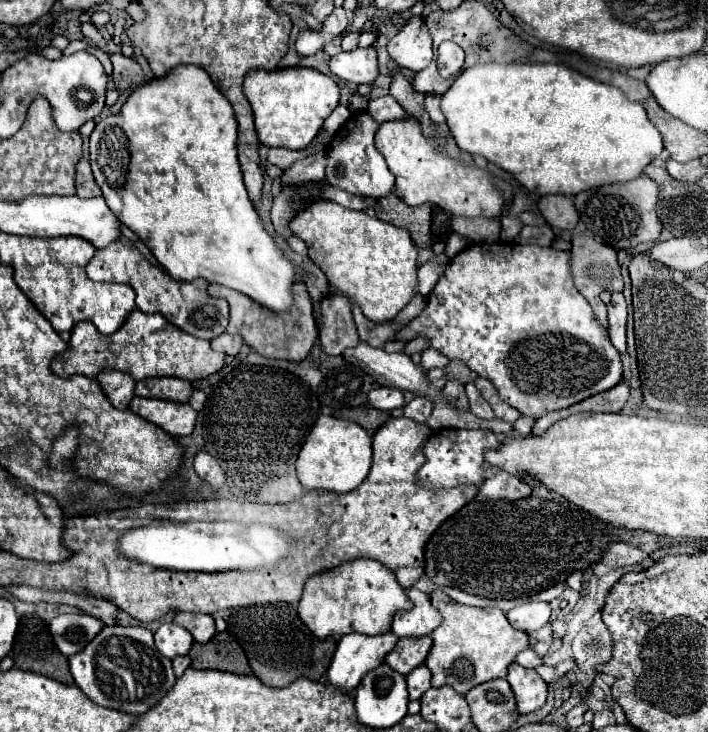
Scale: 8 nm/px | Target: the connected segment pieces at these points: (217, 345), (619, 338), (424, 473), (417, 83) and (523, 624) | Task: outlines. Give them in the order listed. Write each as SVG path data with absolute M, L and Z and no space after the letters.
M222 333L216 339L212 339L210 343L212 343L212 349L222 351L226 355L236 355L242 347L242 339L238 335L230 335L230 333Z
M612 293L612 301L608 303L608 329L610 341L620 351L626 353L626 301L622 293Z
M444 429L434 433L426 447L424 447L424 455L426 455L426 463L424 467L418 471L418 481L422 485L430 485L430 487L456 487L456 485L464 485L464 483L474 483L480 487L476 499L486 501L486 499L522 499L528 497L532 493L532 487L518 475L506 473L500 467L492 467L490 463L486 463L484 453L490 449L500 449L500 441L492 431L486 429Z
M436 61L430 67L418 71L416 77L414 77L414 81L412 81L412 87L416 91L420 91L420 93L438 93L438 95L444 95L450 89L450 85L452 85L450 79L442 79L438 75Z
M526 603L514 607L508 615L508 621L514 629L524 633L532 633L548 623L550 619L550 605L548 603Z

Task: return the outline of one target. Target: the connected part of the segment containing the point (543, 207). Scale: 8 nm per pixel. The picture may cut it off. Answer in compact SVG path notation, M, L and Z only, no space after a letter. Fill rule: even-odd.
M546 195L538 201L538 209L556 229L574 229L578 223L578 211L566 195Z

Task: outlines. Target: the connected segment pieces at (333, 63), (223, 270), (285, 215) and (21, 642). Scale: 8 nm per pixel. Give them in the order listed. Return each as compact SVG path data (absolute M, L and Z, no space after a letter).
M372 47L354 49L350 53L338 53L328 59L328 69L342 81L350 81L356 85L372 83L378 75L378 59Z
M186 65L164 79L152 79L138 87L118 115L104 117L92 131L90 165L110 211L144 241L172 279L194 281L202 277L240 291L270 311L288 313L292 309L292 285L298 269L264 229L248 197L236 157L236 117L206 71Z
M310 181L310 183L298 183L298 185L282 185L280 193L272 201L272 223L278 235L284 239L290 237L288 225L290 221L304 211L308 205L316 201L334 201L342 207L348 209L358 209L364 211L368 209L374 201L362 197L362 195L352 195L346 193L344 189L338 189L326 181Z
M22 617L18 635L12 647L14 667L34 671L56 679L66 685L74 685L68 671L68 659L56 649L48 625L38 617Z

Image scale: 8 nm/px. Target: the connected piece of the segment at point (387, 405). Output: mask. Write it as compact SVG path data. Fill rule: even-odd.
M378 387L368 393L368 401L372 407L380 411L392 411L396 407L404 407L404 395L392 387Z

